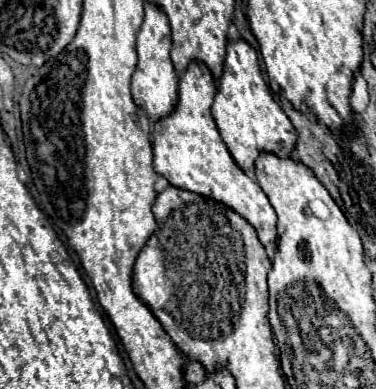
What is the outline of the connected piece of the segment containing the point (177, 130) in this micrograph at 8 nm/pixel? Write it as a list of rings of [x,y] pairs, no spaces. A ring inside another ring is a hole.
[[[193,61],[179,81],[179,103],[171,115],[163,117],[153,125],[153,165],[159,175],[163,175],[173,187],[191,193],[205,195],[223,203],[241,215],[255,231],[259,241],[267,247],[277,239],[277,215],[261,191],[257,181],[241,171],[227,151],[217,125],[211,117],[213,97],[217,93],[215,79],[205,63]]]

